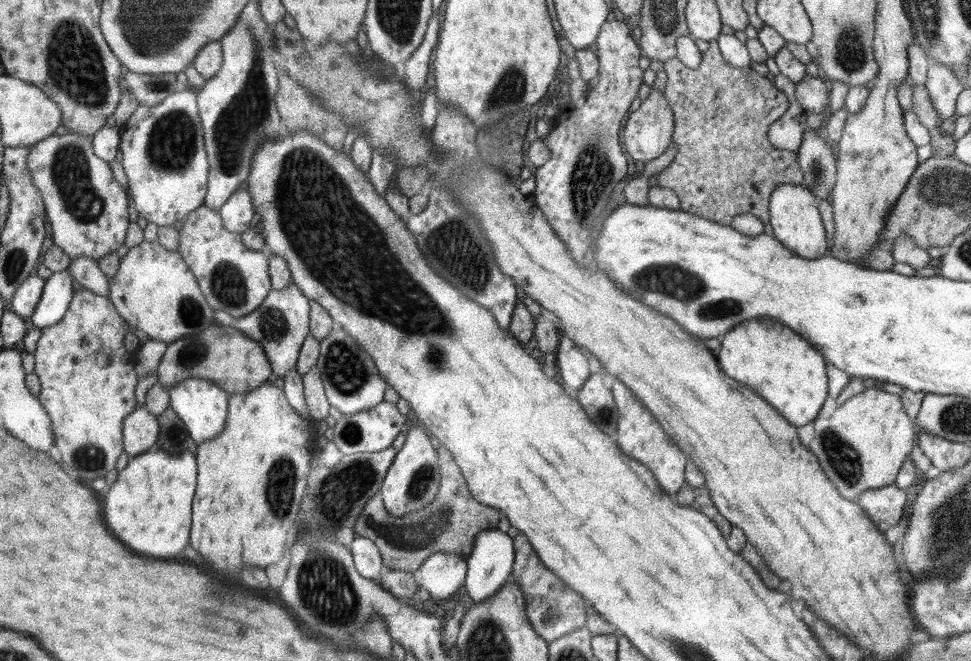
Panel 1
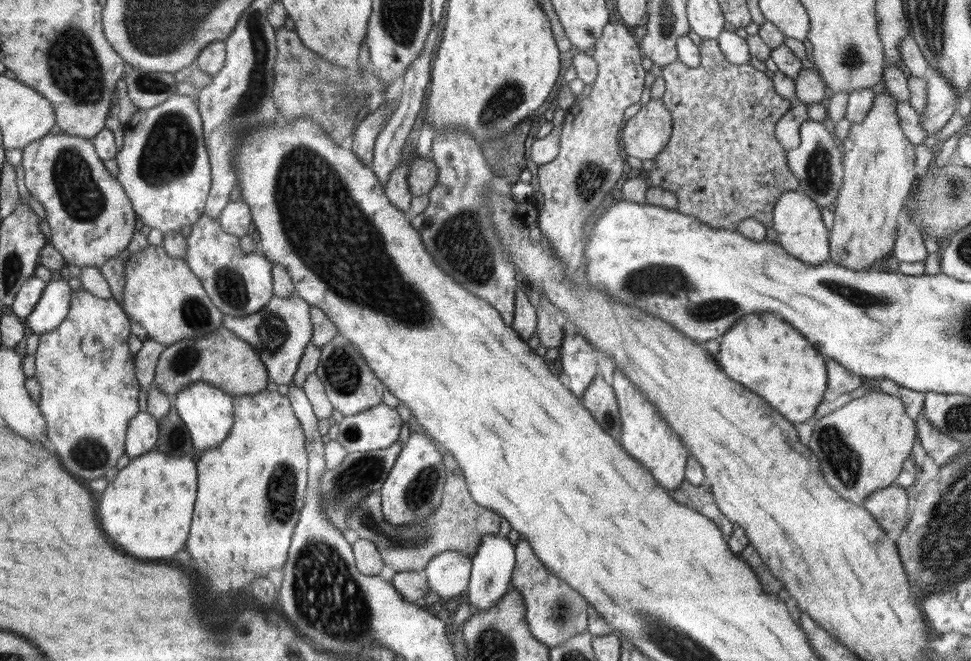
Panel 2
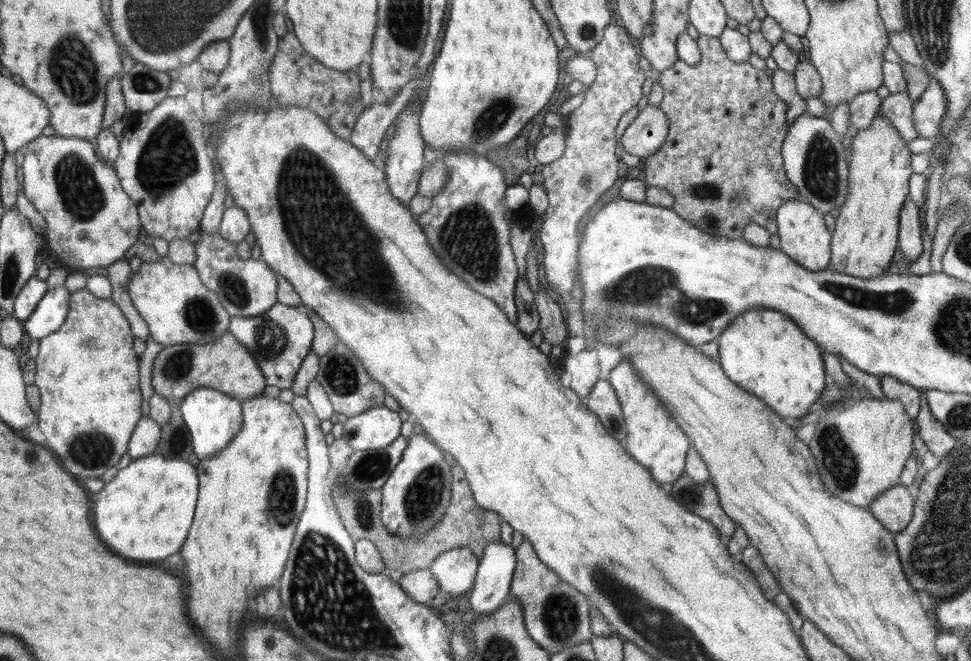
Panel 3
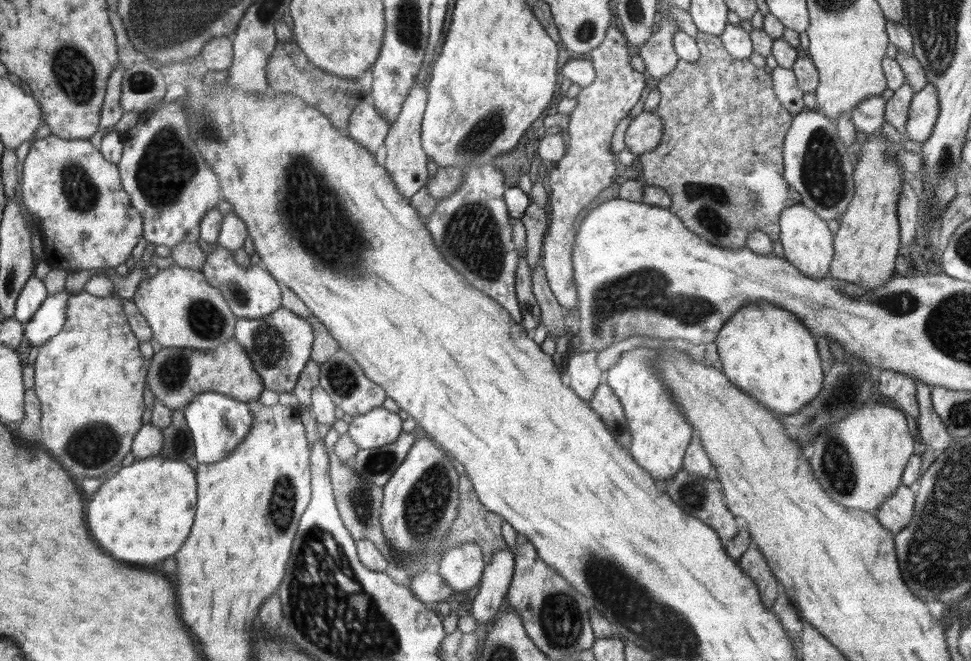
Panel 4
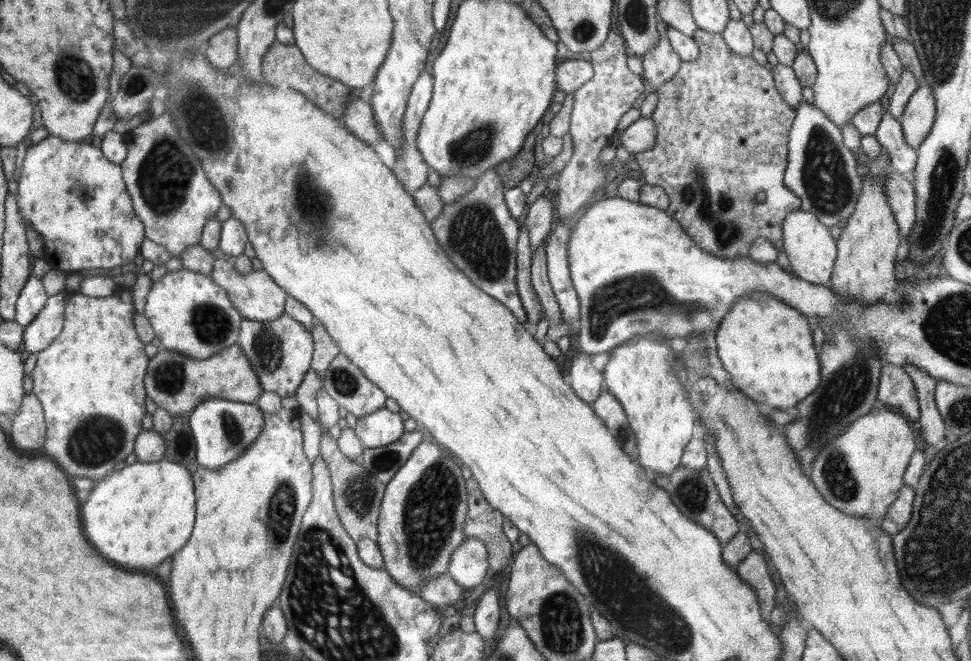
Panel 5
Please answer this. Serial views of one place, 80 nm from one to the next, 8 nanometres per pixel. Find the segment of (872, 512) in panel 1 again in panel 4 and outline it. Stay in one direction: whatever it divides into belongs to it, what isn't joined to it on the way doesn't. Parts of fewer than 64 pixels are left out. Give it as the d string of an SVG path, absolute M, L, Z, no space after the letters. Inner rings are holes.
M900 484L896 492L878 507L876 518L894 535L910 524L914 516L915 493L909 486Z

